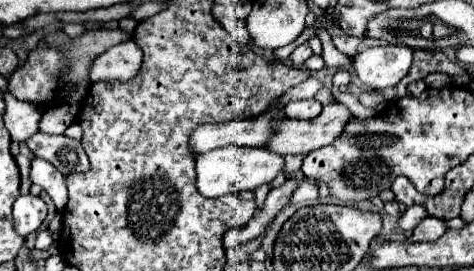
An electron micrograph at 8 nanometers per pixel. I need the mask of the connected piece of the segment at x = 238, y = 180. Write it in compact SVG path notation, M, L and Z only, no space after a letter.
M229 145L225 149L213 149L213 153L205 153L197 157L197 189L203 197L221 197L227 193L251 191L263 183L271 183L277 173L283 169L283 157L269 153L263 147L237 147Z

